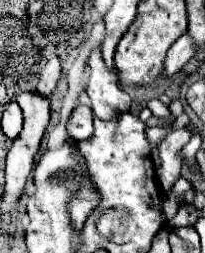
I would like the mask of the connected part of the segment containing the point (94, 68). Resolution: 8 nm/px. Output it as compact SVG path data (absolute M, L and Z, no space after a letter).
M95 47L89 55L89 81L87 81L87 95L91 99L93 115L105 121L117 117L119 113L127 111L131 105L131 97L117 85L117 75L105 65L101 47Z

